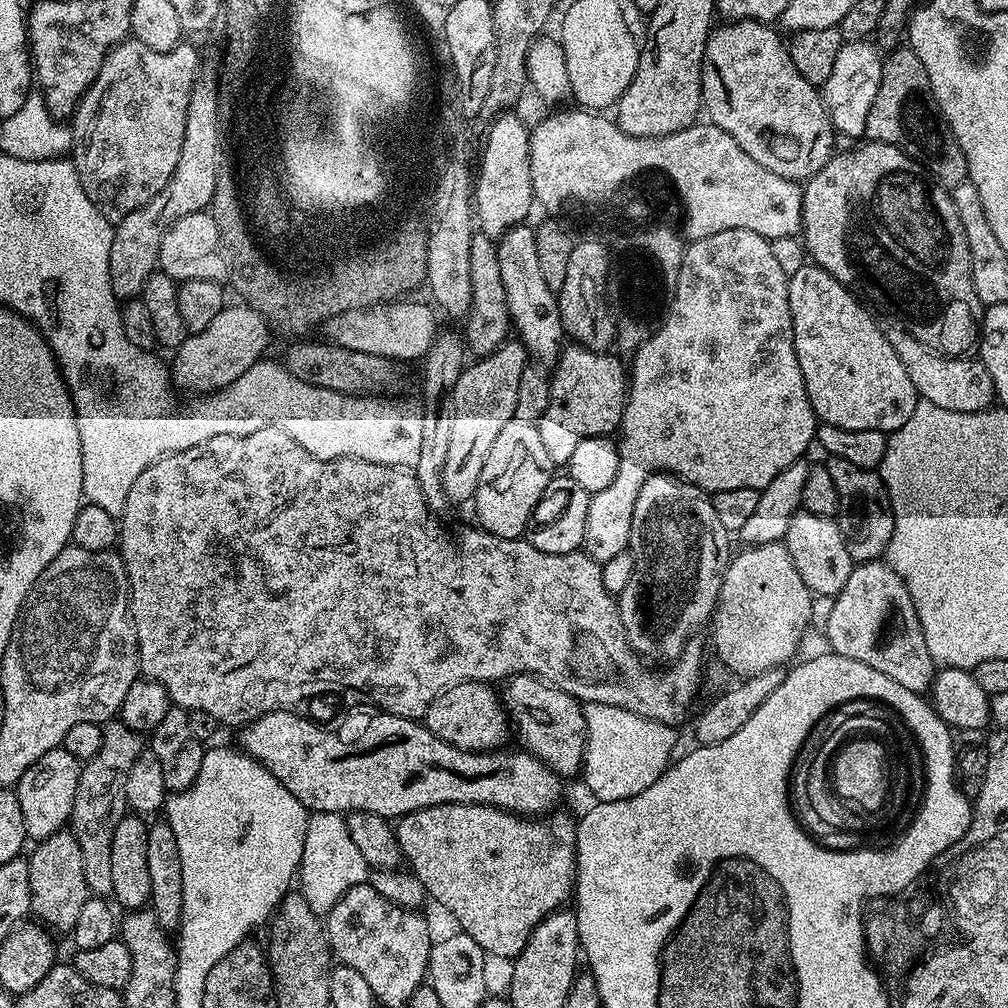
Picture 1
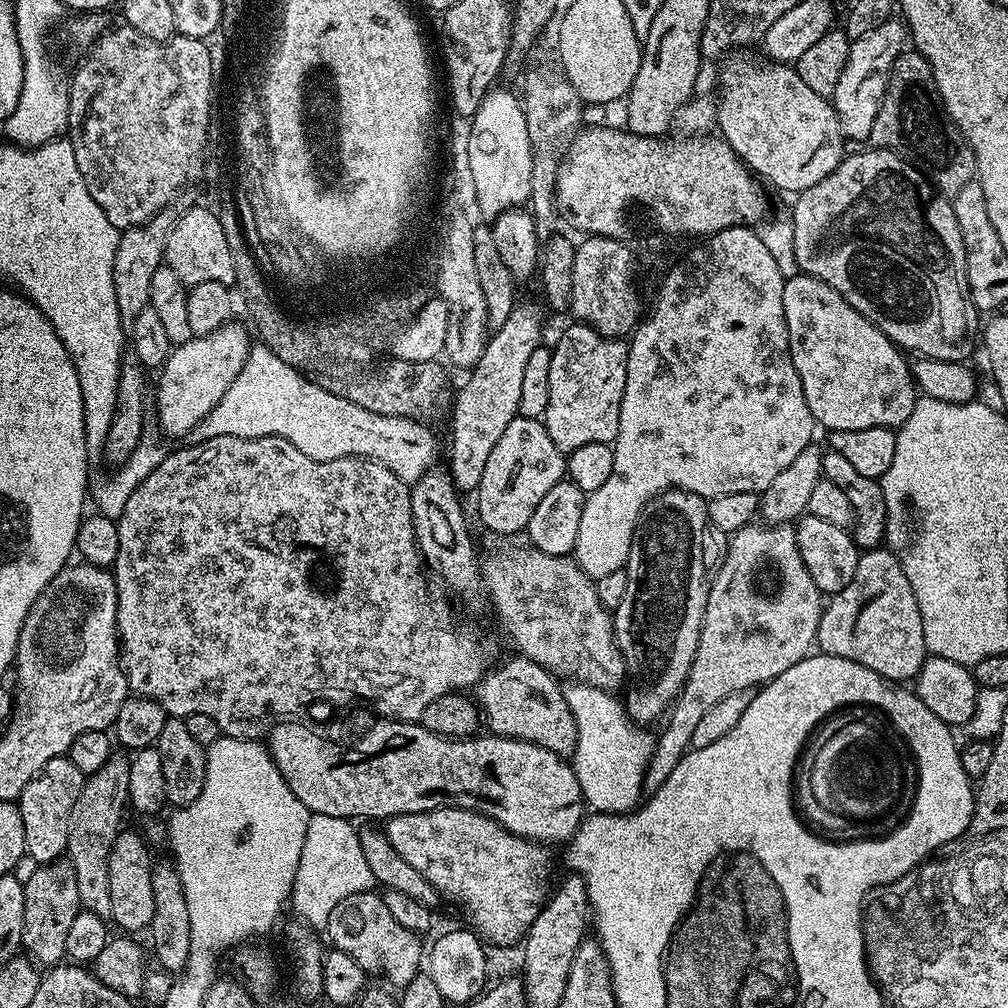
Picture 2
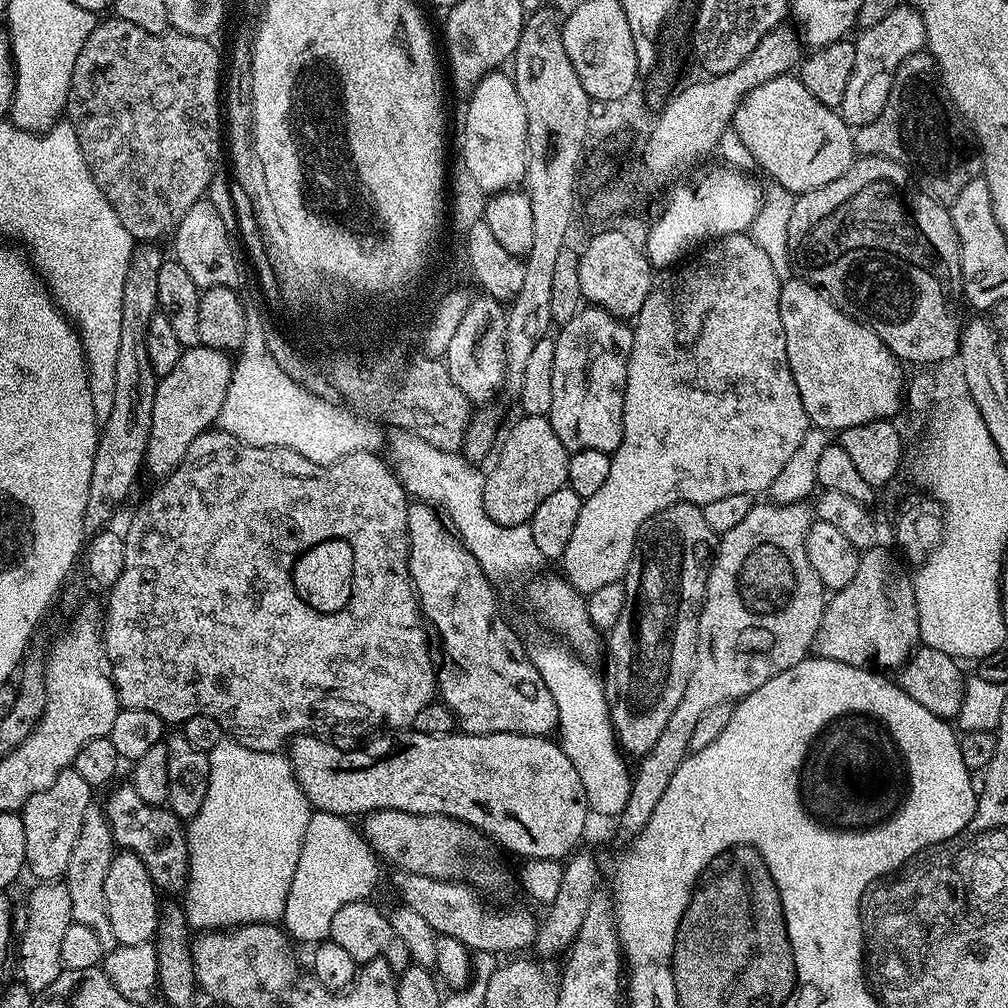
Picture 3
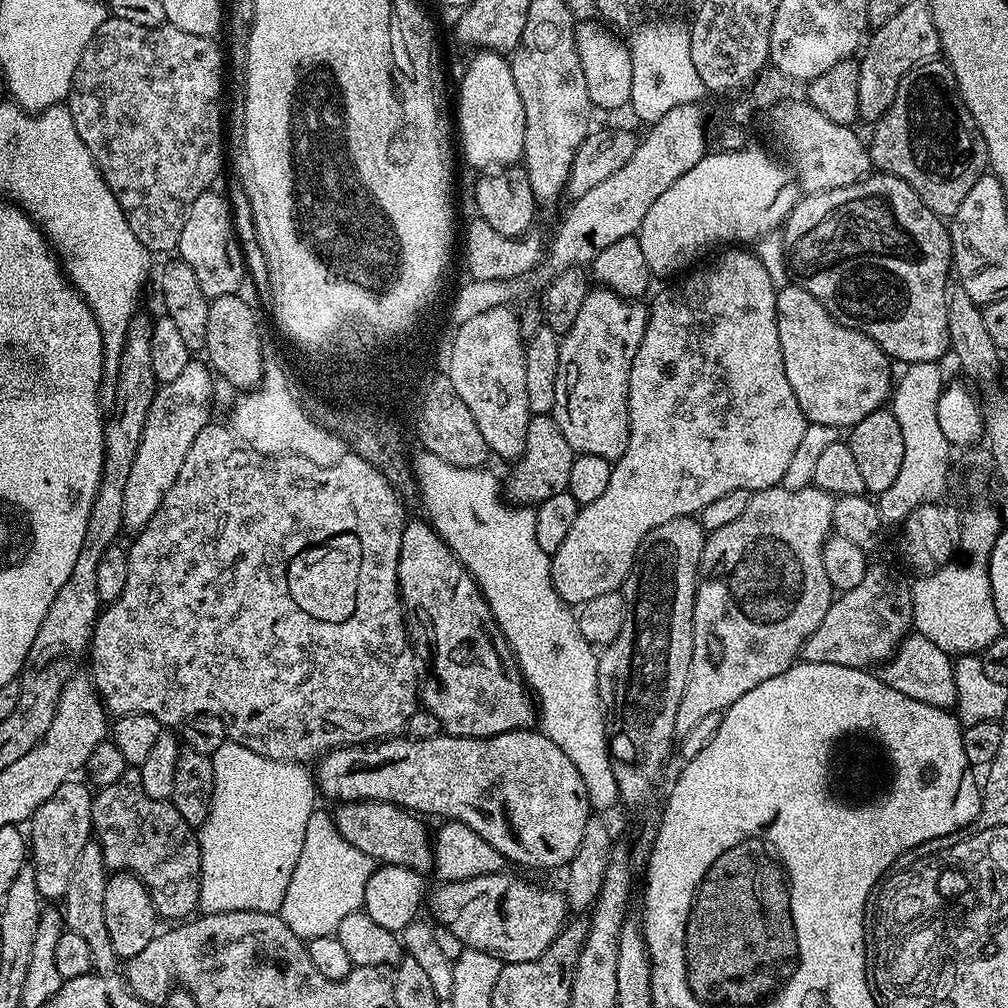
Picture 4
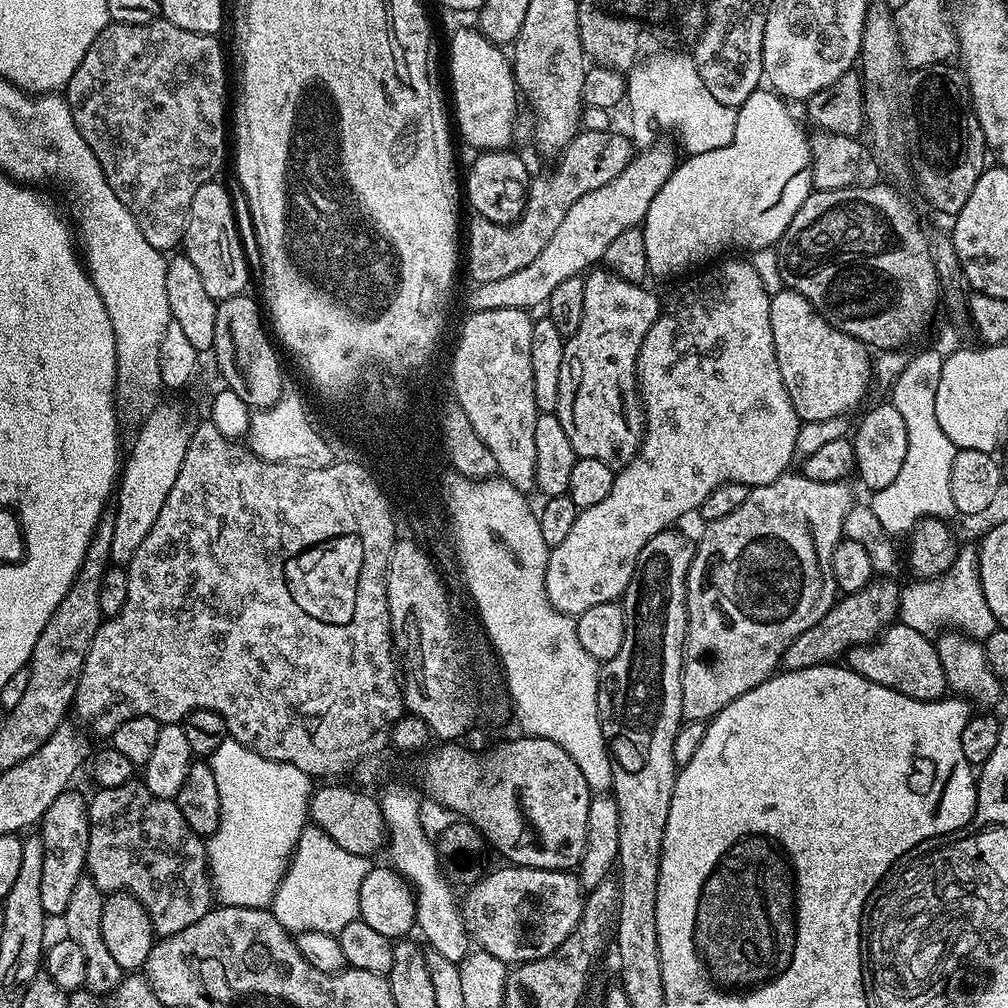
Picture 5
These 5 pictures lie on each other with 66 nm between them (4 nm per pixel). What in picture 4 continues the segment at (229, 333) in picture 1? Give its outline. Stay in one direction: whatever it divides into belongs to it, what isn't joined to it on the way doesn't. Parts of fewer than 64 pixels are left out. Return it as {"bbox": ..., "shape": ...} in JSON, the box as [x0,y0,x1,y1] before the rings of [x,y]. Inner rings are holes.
{"bbox":[122,362,214,534],"shape":[[[193,362],[174,378],[174,382],[160,384],[154,394],[154,402],[150,402],[150,410],[146,414],[146,426],[142,430],[142,442],[138,442],[138,454],[134,458],[130,475],[126,481],[126,491],[122,501],[122,522],[125,533],[138,534],[154,518],[158,506],[162,506],[162,498],[170,494],[170,486],[178,479],[178,470],[182,470],[182,462],[186,458],[186,450],[194,446],[194,438],[198,438],[198,430],[202,430],[213,419],[212,416],[212,380],[214,372],[207,363]]]}

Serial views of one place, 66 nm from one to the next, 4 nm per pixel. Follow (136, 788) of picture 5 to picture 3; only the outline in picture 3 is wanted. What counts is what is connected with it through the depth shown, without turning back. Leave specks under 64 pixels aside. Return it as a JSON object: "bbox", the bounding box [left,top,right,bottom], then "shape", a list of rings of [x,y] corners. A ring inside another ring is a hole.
{"bbox":[103,782,188,893],"shape":[[[130,782],[119,784],[111,789],[113,792],[108,796],[108,804],[103,805],[117,849],[138,854],[161,893],[183,893],[188,886],[188,833],[185,821],[167,806],[145,802]]]}

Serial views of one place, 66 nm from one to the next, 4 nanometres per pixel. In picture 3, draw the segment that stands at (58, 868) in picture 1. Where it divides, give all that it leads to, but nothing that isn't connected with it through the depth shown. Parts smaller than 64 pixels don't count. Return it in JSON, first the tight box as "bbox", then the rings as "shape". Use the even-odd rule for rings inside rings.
{"bbox":[18,882,74,994],"shape":[[[40,882],[35,885],[37,888],[33,890],[28,896],[28,913],[24,916],[24,933],[19,933],[18,942],[20,938],[20,976],[18,976],[19,983],[25,984],[28,991],[33,994],[42,994],[52,983],[54,978],[58,978],[64,963],[62,962],[62,938],[66,935],[66,930],[70,930],[70,926],[74,923],[72,919],[72,907],[70,906],[70,894],[68,893],[68,885],[63,882]]]}

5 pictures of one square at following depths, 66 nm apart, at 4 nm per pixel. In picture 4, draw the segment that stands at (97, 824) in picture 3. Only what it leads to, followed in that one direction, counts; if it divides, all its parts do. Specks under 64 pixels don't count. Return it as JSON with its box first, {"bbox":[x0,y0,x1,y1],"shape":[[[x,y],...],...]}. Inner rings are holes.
{"bbox":[62,842,118,974],"shape":[[[89,842],[82,850],[82,854],[78,854],[78,862],[74,862],[74,874],[70,874],[70,886],[66,890],[66,894],[62,898],[62,915],[67,931],[81,935],[86,938],[86,942],[90,945],[93,969],[100,974],[112,974],[117,971],[118,957],[114,946],[110,942],[110,930],[106,930],[106,882],[108,881],[110,870],[104,864],[104,855],[99,844]]]}

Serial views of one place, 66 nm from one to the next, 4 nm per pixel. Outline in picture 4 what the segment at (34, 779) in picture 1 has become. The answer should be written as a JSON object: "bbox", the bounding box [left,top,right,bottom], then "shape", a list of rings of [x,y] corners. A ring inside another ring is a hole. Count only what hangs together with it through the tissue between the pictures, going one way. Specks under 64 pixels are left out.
{"bbox":[30,778,93,902],"shape":[[[73,778],[66,781],[38,810],[30,821],[30,863],[36,869],[34,882],[38,882],[38,894],[48,902],[56,902],[64,897],[70,886],[70,874],[74,874],[74,862],[78,854],[90,842],[92,830],[93,789],[87,783]]]}

